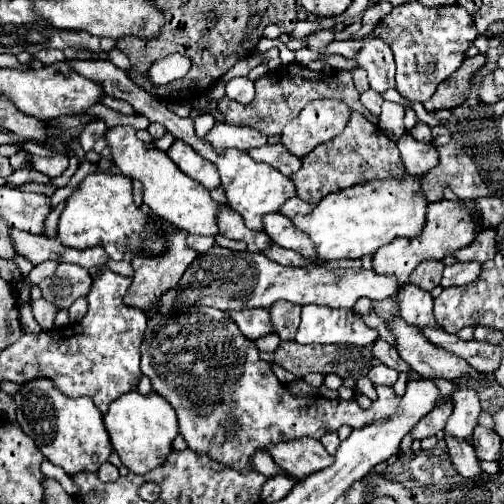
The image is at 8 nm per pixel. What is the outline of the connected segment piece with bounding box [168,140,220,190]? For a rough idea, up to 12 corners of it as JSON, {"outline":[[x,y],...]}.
{"outline":[[174,142],[168,156],[204,188],[220,186],[218,170],[186,142]]}

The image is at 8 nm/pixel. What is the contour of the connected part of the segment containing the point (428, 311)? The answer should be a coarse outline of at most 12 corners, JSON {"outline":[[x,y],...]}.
{"outline":[[402,286],[396,296],[400,316],[412,326],[438,328],[434,298],[414,286]]}

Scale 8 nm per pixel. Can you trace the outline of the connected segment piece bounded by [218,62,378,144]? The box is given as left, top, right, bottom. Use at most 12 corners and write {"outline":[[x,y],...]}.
{"outline":[[296,62],[256,80],[248,105],[224,96],[224,122],[258,128],[268,144],[304,104],[336,98],[366,114],[350,72]]}

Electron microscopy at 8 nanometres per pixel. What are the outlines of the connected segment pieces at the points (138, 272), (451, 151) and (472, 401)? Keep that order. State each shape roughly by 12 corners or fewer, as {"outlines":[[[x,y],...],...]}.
{"outlines":[[[168,230],[158,258],[132,258],[132,284],[124,302],[142,312],[178,286],[198,256],[186,232]],[[452,140],[422,182],[428,202],[450,184],[460,200],[502,194],[486,188],[472,158]],[[472,386],[452,394],[444,432],[470,440],[482,412]]]}

